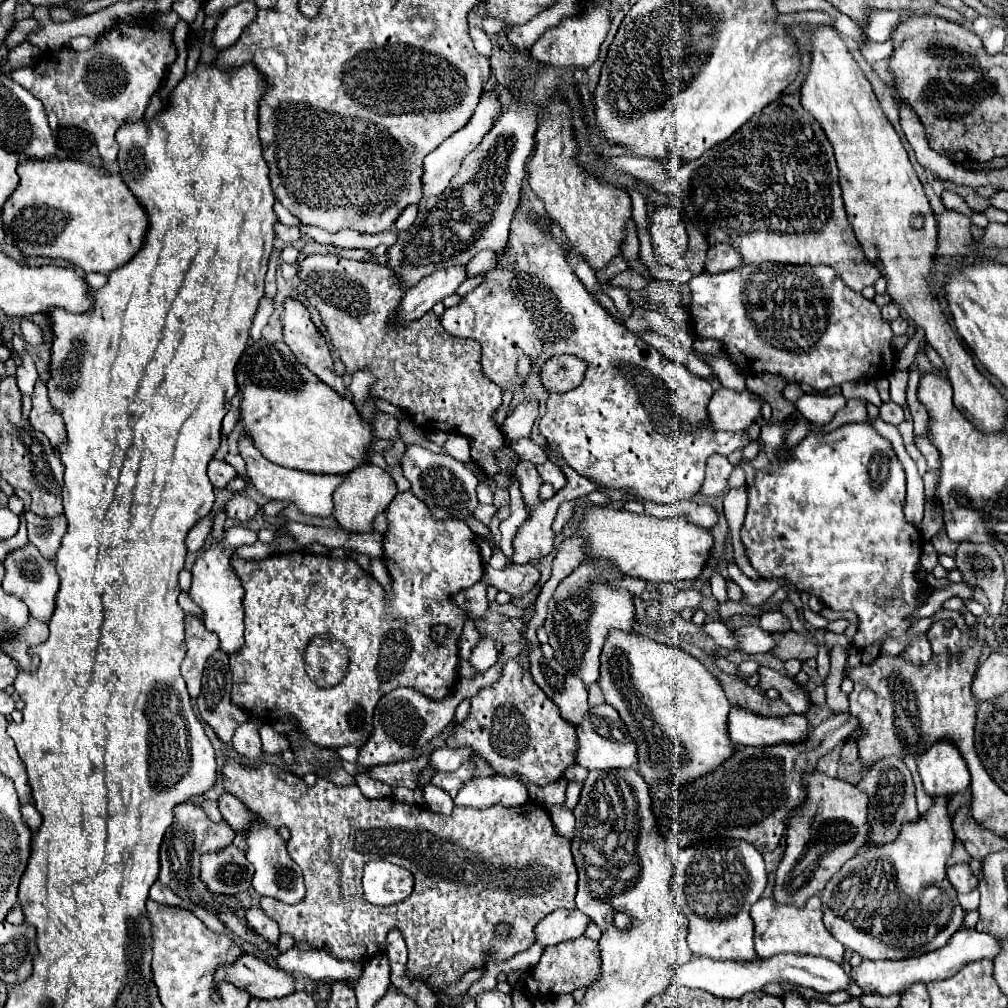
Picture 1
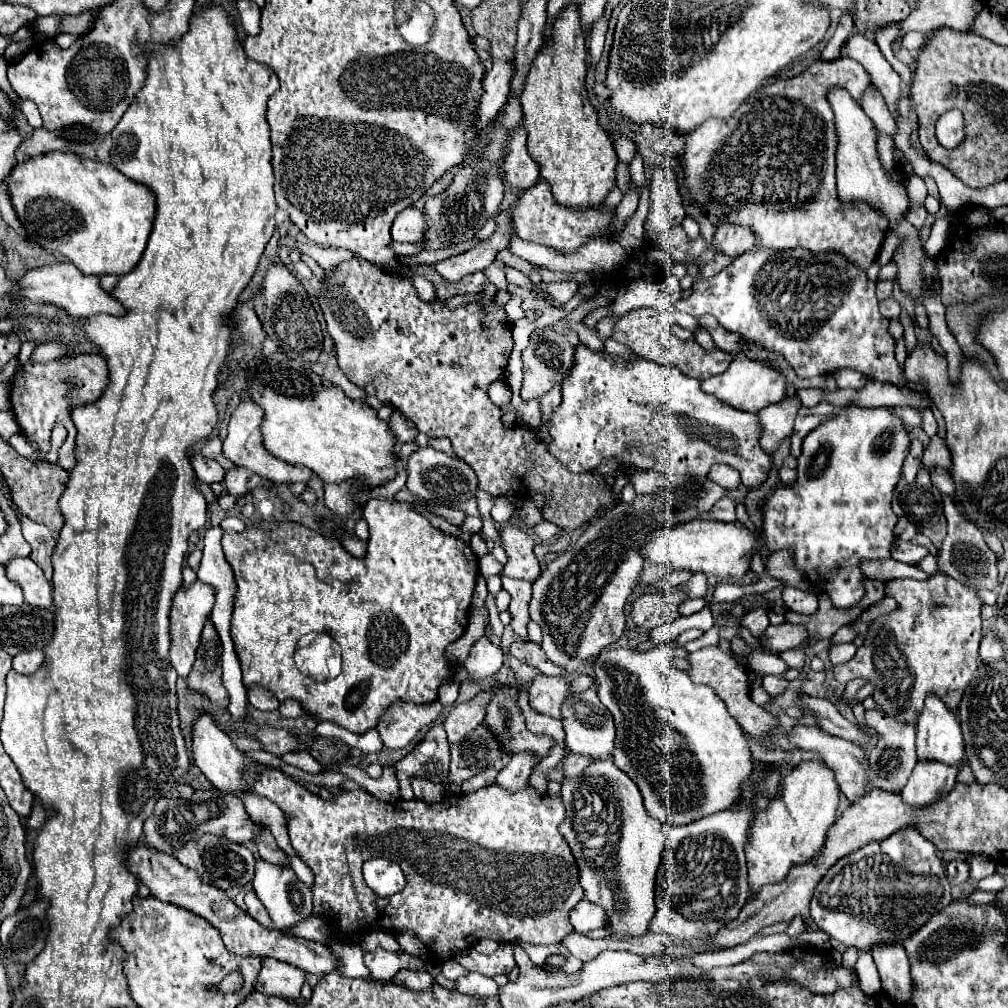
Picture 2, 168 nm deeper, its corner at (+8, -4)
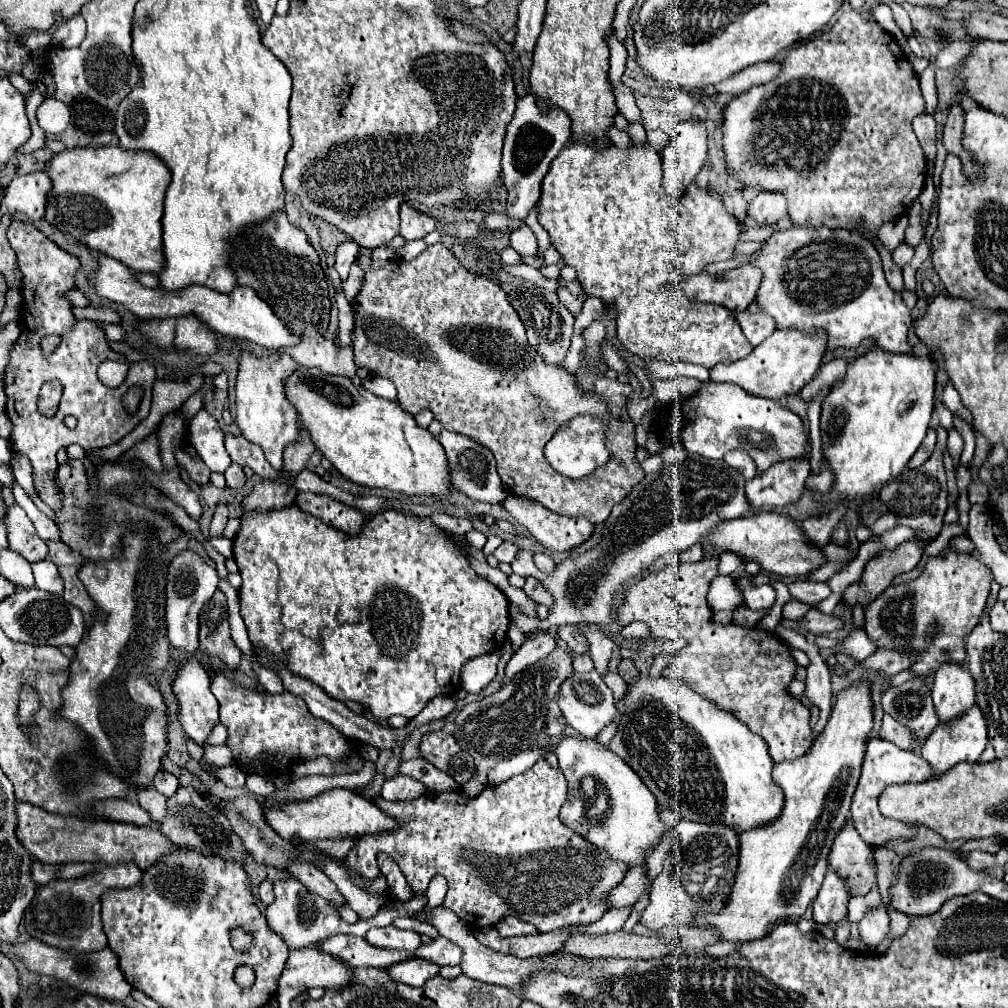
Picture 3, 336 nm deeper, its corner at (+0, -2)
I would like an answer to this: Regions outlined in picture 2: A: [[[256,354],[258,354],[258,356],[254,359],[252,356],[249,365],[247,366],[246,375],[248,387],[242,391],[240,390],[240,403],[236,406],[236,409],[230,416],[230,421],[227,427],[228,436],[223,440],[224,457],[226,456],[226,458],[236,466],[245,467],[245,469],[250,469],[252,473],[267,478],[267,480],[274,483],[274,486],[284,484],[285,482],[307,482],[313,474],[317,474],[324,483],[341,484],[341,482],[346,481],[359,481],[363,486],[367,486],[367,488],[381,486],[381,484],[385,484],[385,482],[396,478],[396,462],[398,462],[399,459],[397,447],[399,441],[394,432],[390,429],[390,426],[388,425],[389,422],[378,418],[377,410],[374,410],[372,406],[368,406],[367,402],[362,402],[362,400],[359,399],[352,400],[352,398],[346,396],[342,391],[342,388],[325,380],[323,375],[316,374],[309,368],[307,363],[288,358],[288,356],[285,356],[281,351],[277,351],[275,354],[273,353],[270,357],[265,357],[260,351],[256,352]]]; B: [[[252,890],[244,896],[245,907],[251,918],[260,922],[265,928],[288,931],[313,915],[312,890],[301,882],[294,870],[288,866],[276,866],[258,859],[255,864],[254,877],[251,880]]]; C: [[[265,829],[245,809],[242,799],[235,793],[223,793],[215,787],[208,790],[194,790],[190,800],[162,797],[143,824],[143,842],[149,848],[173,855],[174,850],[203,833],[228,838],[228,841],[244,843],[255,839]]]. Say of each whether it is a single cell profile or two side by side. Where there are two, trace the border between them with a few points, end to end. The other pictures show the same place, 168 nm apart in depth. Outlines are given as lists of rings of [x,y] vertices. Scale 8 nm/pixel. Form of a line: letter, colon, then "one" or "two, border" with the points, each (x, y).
A: two, border (247, 389), (263, 411), (260, 422), (263, 446), (280, 460), (304, 465), (313, 473)
B: two, border (253, 889), (255, 895), (265, 908), (273, 927)
C: one

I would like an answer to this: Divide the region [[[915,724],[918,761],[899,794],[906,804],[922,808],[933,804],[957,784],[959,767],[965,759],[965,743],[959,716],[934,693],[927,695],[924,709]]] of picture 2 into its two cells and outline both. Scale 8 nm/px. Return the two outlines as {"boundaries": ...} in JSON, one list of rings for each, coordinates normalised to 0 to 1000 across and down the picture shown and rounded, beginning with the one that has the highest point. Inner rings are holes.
{"boundaries":[[[[929,688],[920,689],[917,703],[908,718],[911,754],[933,755],[937,759],[947,759],[949,762],[956,757],[957,737],[951,710]]],[[[911,754],[901,776],[893,783],[893,791],[905,801],[926,798],[933,790],[944,784],[951,762],[933,755]]]]}

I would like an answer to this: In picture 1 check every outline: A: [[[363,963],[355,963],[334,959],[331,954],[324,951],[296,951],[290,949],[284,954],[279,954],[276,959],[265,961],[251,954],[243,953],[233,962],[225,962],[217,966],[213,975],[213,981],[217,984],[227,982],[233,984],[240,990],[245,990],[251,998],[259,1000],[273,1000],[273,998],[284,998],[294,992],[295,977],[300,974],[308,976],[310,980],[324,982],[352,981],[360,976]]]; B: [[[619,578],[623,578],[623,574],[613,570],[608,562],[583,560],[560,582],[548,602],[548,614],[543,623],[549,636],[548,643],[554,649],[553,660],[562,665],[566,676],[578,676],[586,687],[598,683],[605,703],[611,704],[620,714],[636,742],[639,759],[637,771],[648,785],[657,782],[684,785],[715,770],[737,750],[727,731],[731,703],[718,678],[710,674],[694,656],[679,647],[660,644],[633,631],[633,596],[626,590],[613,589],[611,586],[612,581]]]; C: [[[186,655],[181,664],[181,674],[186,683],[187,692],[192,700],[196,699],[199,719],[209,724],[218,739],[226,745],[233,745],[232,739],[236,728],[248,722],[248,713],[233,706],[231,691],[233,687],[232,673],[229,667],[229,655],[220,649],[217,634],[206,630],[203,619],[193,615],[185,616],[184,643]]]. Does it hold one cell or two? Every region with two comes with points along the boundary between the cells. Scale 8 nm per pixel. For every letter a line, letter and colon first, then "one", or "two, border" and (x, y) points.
A: two, border (273, 960), (277, 967), (295, 976)
B: two, border (633, 631), (625, 632), (622, 629), (612, 628), (606, 634), (600, 651), (597, 682)
C: two, border (219, 649), (206, 661), (197, 699)

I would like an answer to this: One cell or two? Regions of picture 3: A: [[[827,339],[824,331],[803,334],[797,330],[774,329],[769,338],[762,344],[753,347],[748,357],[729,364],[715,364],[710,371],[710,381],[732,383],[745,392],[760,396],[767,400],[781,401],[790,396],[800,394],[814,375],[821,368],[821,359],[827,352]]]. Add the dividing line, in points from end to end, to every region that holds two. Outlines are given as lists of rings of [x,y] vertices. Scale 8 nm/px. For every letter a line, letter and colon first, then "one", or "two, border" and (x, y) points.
A: one

